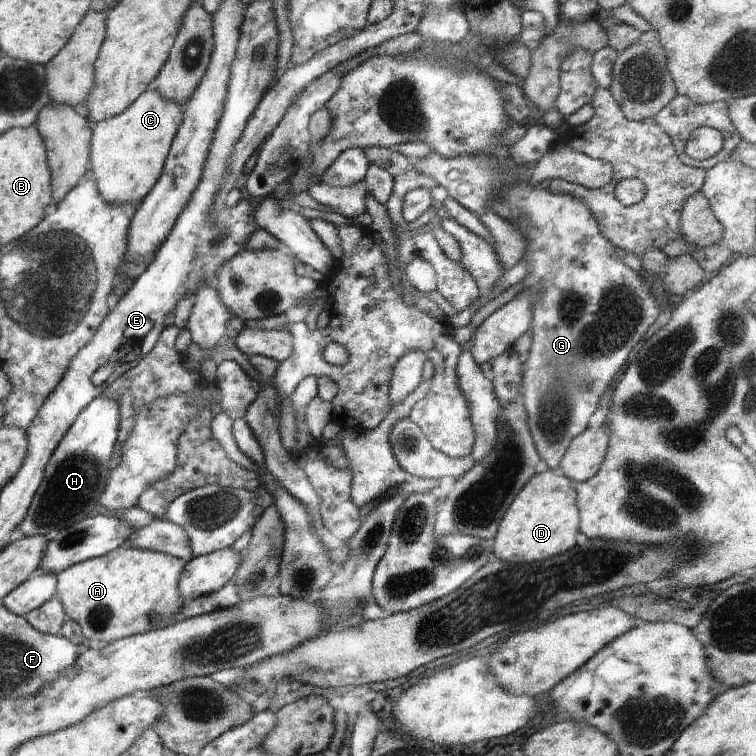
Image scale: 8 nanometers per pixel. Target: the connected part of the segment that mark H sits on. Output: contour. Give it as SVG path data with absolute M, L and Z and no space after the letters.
M101 395L79 415L51 458L46 477L27 511L27 517L19 526L26 537L51 538L60 530L68 529L72 524L76 525L78 520L86 518L84 514L90 514L94 504L98 504L98 498L106 492L114 462L112 457L119 442L121 410L115 399Z

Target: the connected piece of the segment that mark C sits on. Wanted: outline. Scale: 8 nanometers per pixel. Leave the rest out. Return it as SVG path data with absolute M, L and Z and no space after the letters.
M151 88L140 94L139 99L129 109L124 110L124 113L94 124L95 137L92 138L91 157L92 172L94 178L96 178L96 186L99 188L100 195L107 203L139 205L152 191L158 178L162 175L168 152L178 133L180 124L182 124L182 110L183 106L181 104L162 98L160 94L156 94L156 90Z

